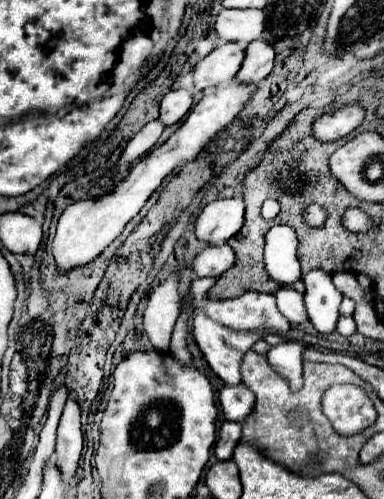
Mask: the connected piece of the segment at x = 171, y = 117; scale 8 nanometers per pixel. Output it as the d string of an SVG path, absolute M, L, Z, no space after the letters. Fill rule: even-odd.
M170 90L160 102L160 118L166 126L172 126L184 118L192 106L192 94L188 90Z

